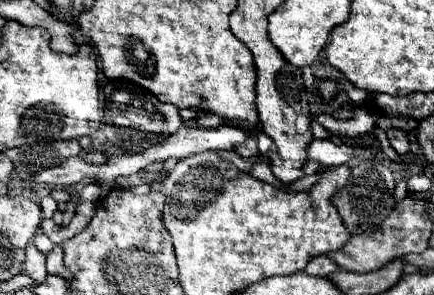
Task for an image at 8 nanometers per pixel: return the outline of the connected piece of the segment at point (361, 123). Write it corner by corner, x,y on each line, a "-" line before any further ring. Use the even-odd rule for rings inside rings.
358,107
350,121
338,121
338,119
322,115
322,113
316,115
314,119
320,125
324,125
332,135
346,135
346,137
356,137
362,133
368,133
376,125
376,113
370,107

